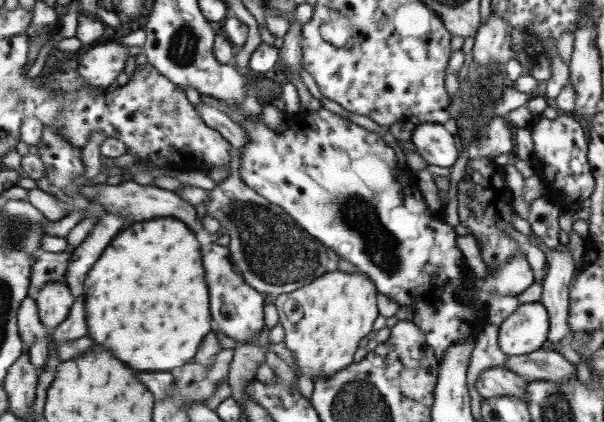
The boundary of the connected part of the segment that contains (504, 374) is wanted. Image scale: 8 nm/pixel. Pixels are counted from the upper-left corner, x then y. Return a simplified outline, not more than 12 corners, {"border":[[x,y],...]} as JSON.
{"border":[[486,367],[474,391],[482,398],[522,398],[526,381],[503,367]]}

